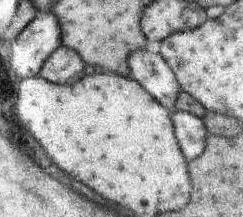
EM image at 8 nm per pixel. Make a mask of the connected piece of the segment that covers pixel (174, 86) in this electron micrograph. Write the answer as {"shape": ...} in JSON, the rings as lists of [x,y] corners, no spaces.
{"shape":[[[138,49],[128,57],[129,77],[138,81],[155,101],[173,111],[181,86],[160,53]]]}

